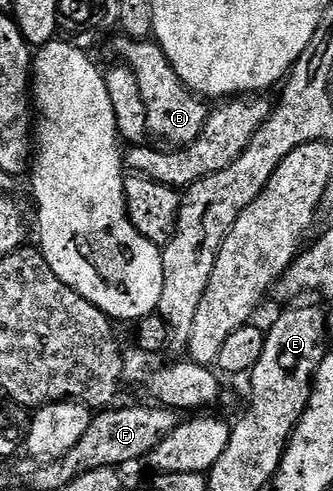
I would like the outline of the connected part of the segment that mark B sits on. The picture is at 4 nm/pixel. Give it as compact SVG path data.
M123 34L117 37L112 44L113 50L120 55L121 61L127 63L130 70L134 70L142 86L142 102L146 102L149 137L161 145L173 148L185 148L187 144L194 142L202 134L204 123L209 118L209 105L204 105L207 103L189 90L182 78L178 78L174 66L155 39L129 40Z

